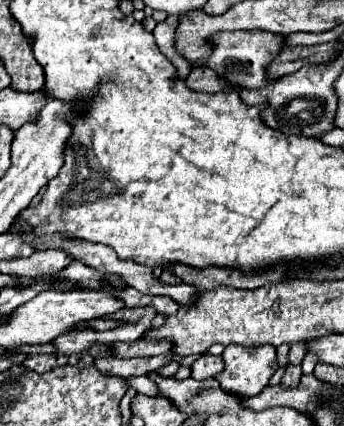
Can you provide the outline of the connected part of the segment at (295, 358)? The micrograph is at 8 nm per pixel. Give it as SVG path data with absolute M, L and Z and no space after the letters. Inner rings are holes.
M295 343L295 345L291 347L291 351L289 351L289 363L301 365L301 361L303 361L305 353L307 353L307 347L305 347L305 343Z

